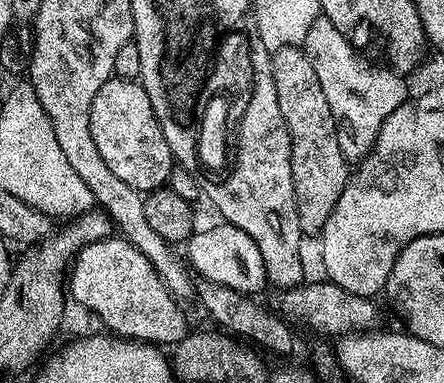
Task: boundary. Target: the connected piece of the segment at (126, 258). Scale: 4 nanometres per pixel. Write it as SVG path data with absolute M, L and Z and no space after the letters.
M110 235L108 240L91 242L83 246L73 258L67 272L67 292L77 304L82 304L89 312L94 312L108 331L118 338L140 340L154 346L178 344L191 331L186 309L177 303L159 274L120 235Z

